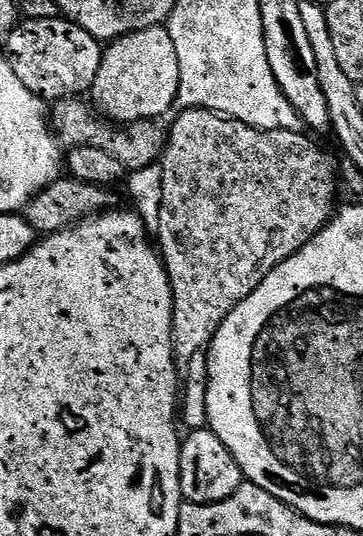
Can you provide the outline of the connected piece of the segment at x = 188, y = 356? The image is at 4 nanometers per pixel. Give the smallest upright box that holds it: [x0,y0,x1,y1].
[156,108,338,370]

